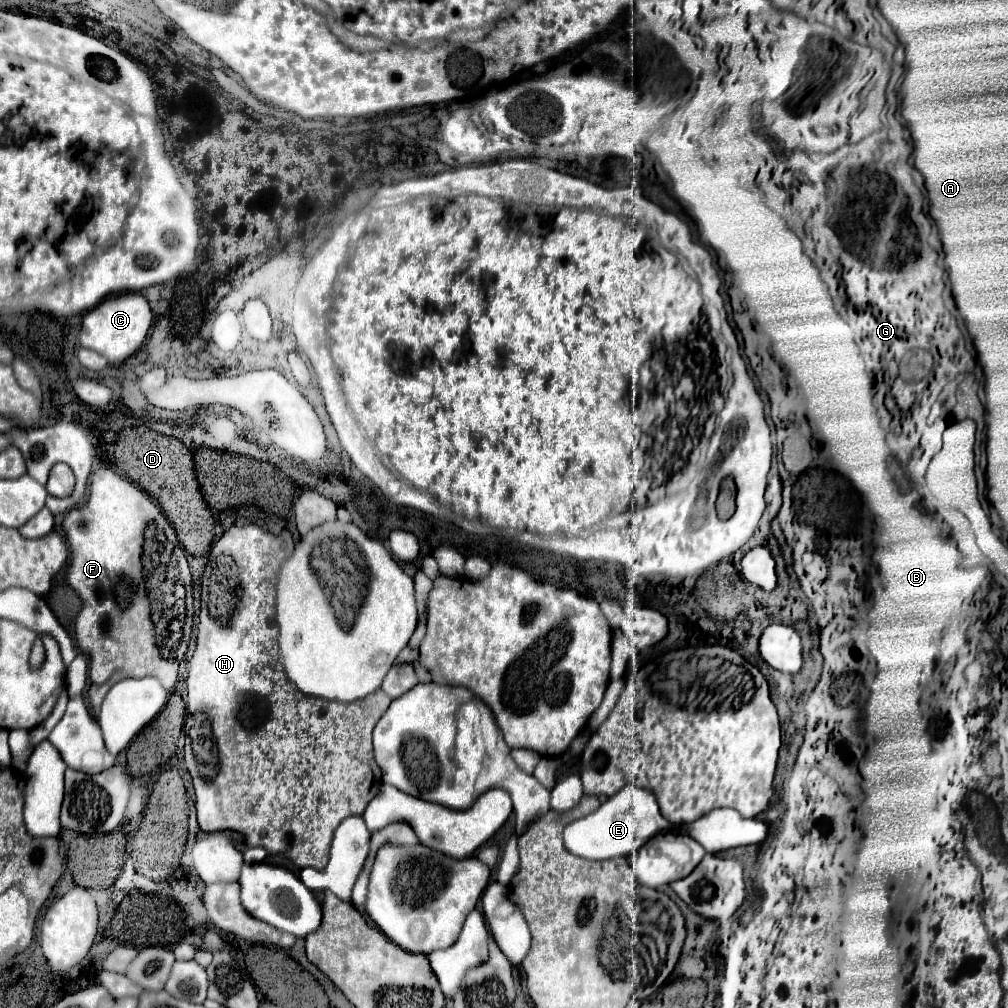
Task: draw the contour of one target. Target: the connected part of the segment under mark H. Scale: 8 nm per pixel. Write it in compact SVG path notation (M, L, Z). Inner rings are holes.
M231 526L219 540L213 542L209 558L207 558L207 566L205 566L205 574L201 578L203 586L211 586L211 594L215 594L215 602L211 602L211 614L199 614L199 636L197 636L197 648L193 652L193 658L189 662L189 676L187 676L187 712L193 716L197 712L205 712L211 720L211 728L213 728L213 736L217 742L217 748L223 752L219 752L219 774L215 776L213 782L203 782L203 780L193 780L195 784L195 796L197 796L197 820L203 832L221 832L221 830L235 830L241 832L245 838L247 846L261 846L265 848L271 856L281 854L285 858L289 858L293 864L297 864L297 868L317 868L323 870L323 866L327 866L327 854L329 854L329 846L331 846L331 838L335 828L347 818L347 816L361 816L365 806L369 804L369 800L379 792L379 784L381 782L381 772L373 760L373 746L371 742L367 742L367 738L359 738L359 734L355 734L355 710L363 710L363 700L355 700L355 702L337 702L337 700L319 700L319 698L307 698L305 694L301 694L297 690L297 686L287 678L281 662L279 662L279 626L275 620L275 584L277 584L277 576L279 576L279 568L281 564L287 560L287 530L283 530L279 536L273 536L265 530L261 530L259 526ZM299 704L309 704L319 708L319 716L315 716L313 720L305 720L299 722ZM243 710L249 710L249 718L245 718L245 722L249 722L249 732L245 732L239 726L239 716ZM259 716L263 716L263 724L257 726ZM247 736L251 738L253 746L259 746L265 752L265 758L253 754L249 760L245 760L245 750L241 750L241 742L247 740Z

